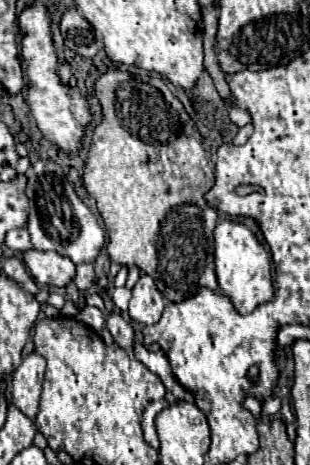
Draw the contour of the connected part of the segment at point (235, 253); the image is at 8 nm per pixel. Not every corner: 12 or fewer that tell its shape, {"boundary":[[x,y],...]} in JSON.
{"boundary":[[213,231],[218,286],[240,314],[274,296],[272,262],[254,232]]}

